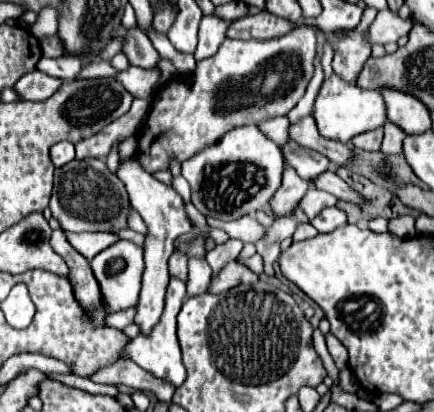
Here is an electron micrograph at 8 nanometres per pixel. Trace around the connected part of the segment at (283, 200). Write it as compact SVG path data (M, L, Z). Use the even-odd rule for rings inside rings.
M287 166L285 172L283 172L283 184L281 184L281 188L275 192L275 196L269 202L273 214L277 218L287 216L297 206L297 202L305 196L307 190L309 190L309 184L303 178L299 178L295 170L291 170Z

